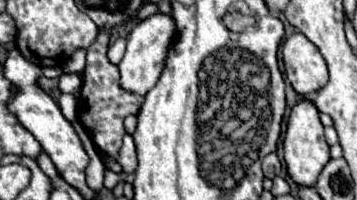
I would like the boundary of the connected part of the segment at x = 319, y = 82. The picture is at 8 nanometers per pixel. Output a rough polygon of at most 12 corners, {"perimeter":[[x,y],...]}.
{"perimeter":[[302,33],[282,45],[284,73],[296,93],[326,85],[326,61]]}

